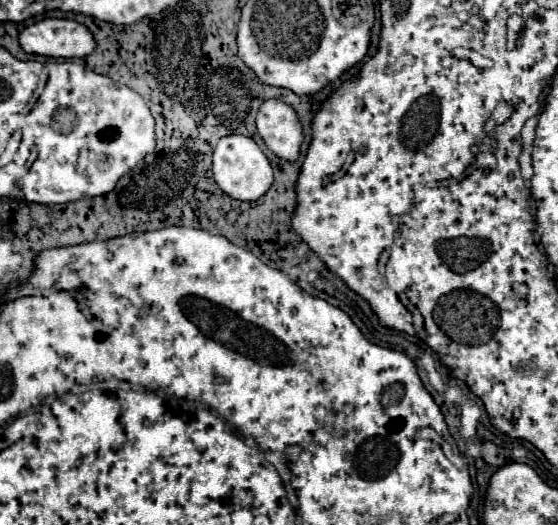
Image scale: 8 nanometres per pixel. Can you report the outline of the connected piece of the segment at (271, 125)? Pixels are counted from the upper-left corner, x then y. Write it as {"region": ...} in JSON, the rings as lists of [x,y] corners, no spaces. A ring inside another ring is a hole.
{"region":[[[277,99],[265,101],[257,113],[257,129],[265,145],[277,157],[285,161],[295,161],[299,157],[303,131],[295,111],[287,103]]]}

